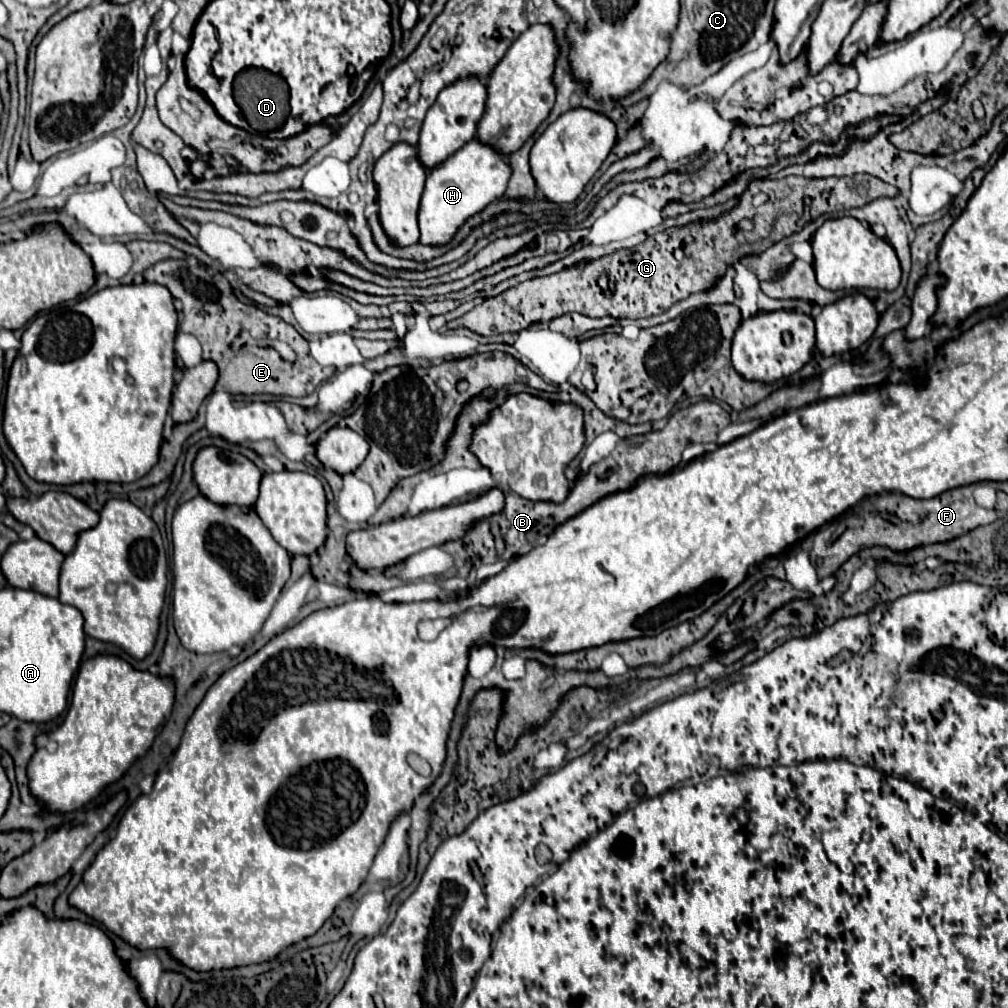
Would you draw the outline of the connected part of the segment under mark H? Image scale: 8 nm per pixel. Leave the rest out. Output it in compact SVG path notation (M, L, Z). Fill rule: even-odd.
M472 139L460 153L454 153L444 165L438 165L428 173L426 187L420 199L418 209L418 227L420 227L420 243L440 247L454 239L456 231L470 219L472 215L484 211L494 199L504 195L508 185L508 163L506 157L496 153L492 147L480 145L480 141Z

